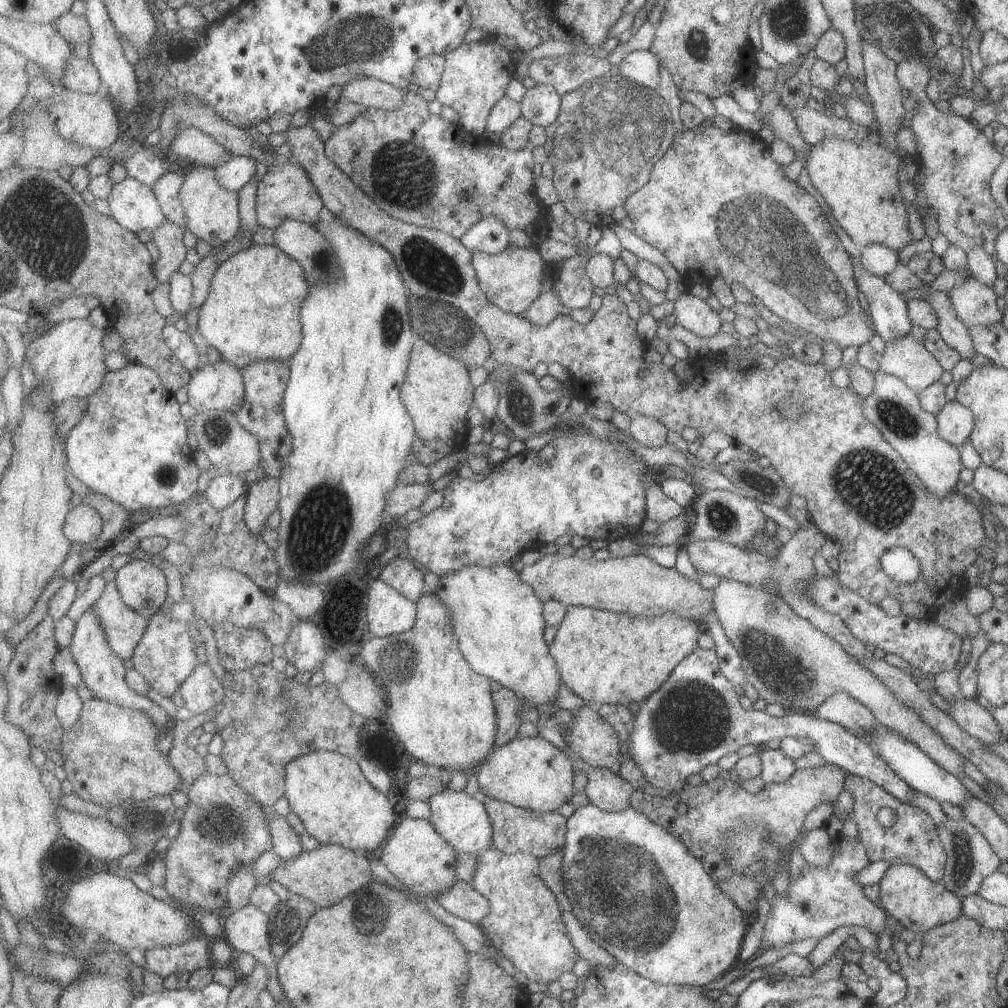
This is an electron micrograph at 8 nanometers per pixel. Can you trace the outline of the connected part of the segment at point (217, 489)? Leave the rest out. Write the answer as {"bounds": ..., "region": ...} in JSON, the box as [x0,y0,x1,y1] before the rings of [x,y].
{"bounds":[205,472,249,511],"region":[[[221,472],[210,482],[205,494],[218,510],[225,511],[244,495],[248,495],[249,488],[246,484],[246,480],[241,475]]]}

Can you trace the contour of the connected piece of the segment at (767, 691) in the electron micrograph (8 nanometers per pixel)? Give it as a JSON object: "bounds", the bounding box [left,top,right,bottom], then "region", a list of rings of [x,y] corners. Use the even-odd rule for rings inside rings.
{"bounds":[713,579,968,777],"region":[[[734,579],[721,580],[713,591],[715,594],[713,610],[728,640],[739,652],[747,682],[758,690],[759,698],[763,698],[767,704],[782,704],[788,712],[794,710],[813,714],[829,696],[840,691],[847,692],[854,697],[854,700],[866,705],[882,727],[886,727],[890,732],[898,733],[898,736],[904,740],[915,744],[950,774],[957,777],[960,774],[968,776],[963,769],[963,764],[968,761],[966,757],[946,744],[946,741],[933,728],[930,728],[930,725],[926,724],[913,708],[907,707],[875,674],[853,659],[842,645],[813,627],[809,620],[799,617],[782,597],[771,595],[761,588],[742,584]]]}

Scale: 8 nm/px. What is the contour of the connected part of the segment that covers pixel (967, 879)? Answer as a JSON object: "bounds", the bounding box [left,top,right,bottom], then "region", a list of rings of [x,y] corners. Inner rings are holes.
{"bounds":[937,818,1003,901],"region":[[[949,818],[949,821],[938,827],[937,831],[947,854],[943,886],[961,901],[967,896],[978,894],[982,881],[996,872],[998,866],[1003,863],[997,852],[994,852],[982,832],[966,819],[956,821]]]}

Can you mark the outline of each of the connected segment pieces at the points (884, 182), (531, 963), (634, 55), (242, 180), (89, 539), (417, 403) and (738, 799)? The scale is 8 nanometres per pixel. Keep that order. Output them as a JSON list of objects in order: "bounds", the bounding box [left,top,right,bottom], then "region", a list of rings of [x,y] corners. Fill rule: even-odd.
[{"bounds":[805,138,914,253],"region":[[[824,138],[812,145],[805,167],[808,169],[812,184],[817,192],[825,198],[825,202],[833,212],[838,224],[859,248],[868,245],[884,245],[899,253],[914,238],[908,227],[908,206],[900,192],[898,180],[899,166],[902,157],[880,143],[870,139],[845,141],[839,138]]]},{"bounds":[473,848,581,984],"region":[[[492,848],[480,855],[479,869],[473,885],[483,892],[492,903],[492,914],[480,924],[487,932],[490,942],[522,972],[534,982],[549,984],[561,980],[565,972],[572,972],[581,959],[581,952],[571,939],[571,932],[563,917],[563,908],[556,893],[544,880],[541,858],[519,852],[509,855],[500,849]]]},{"bounds":[619,51,660,92],"region":[[[652,51],[628,52],[619,62],[621,74],[635,83],[660,92],[659,58]]]},{"bounds":[217,155,258,192],"region":[[[246,155],[234,157],[227,165],[217,168],[217,175],[230,190],[241,192],[258,174],[258,162]]]},{"bounds":[64,502,105,545],"region":[[[82,502],[69,516],[64,534],[74,543],[89,545],[103,535],[104,529],[105,520],[102,513],[94,508],[94,505]]]},{"bounds":[404,337,477,467],"region":[[[418,337],[410,368],[410,380],[404,388],[406,404],[410,404],[410,412],[417,422],[418,438],[413,452],[418,462],[430,467],[468,446],[471,431],[468,426],[468,412],[474,406],[477,391],[468,368],[464,361],[453,357],[448,351]]]},{"bounds":[631,763,846,914],"region":[[[824,763],[821,767],[798,769],[786,782],[765,783],[760,792],[748,792],[732,779],[717,777],[698,786],[686,784],[666,797],[659,797],[652,791],[635,790],[631,794],[631,807],[645,813],[649,819],[659,824],[666,832],[682,841],[686,850],[701,860],[704,870],[710,875],[714,884],[738,908],[746,914],[754,914],[758,910],[756,901],[768,883],[773,884],[776,876],[785,868],[789,868],[792,848],[803,835],[806,815],[820,804],[836,802],[838,795],[845,789],[846,772],[832,763]],[[678,802],[688,804],[688,812],[678,816],[675,810]]]}]

